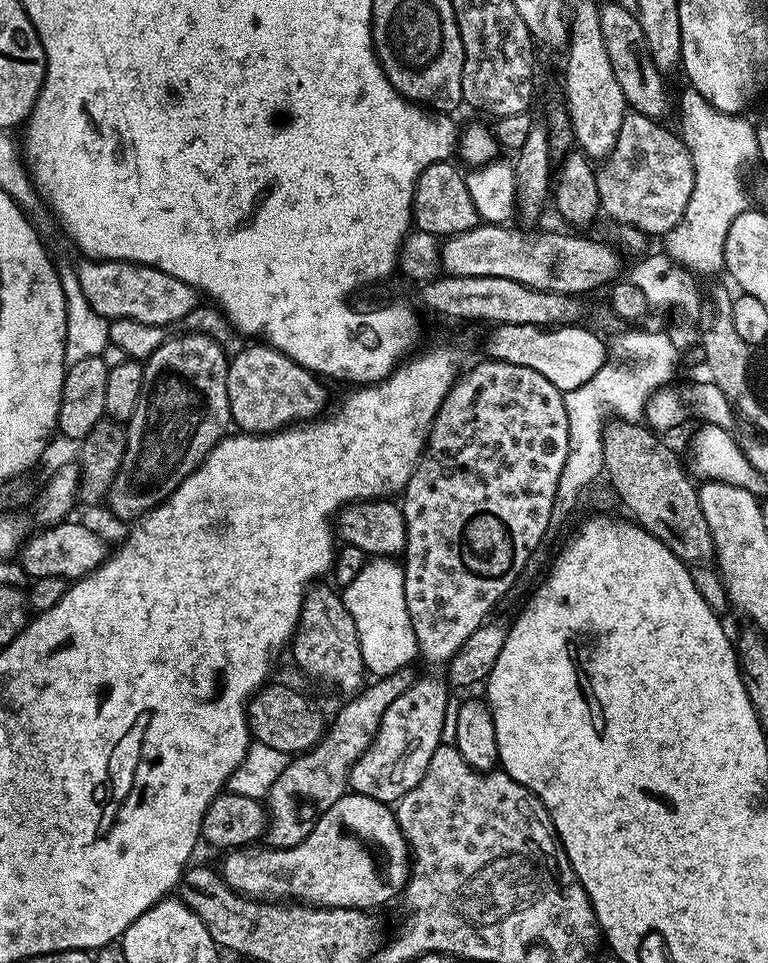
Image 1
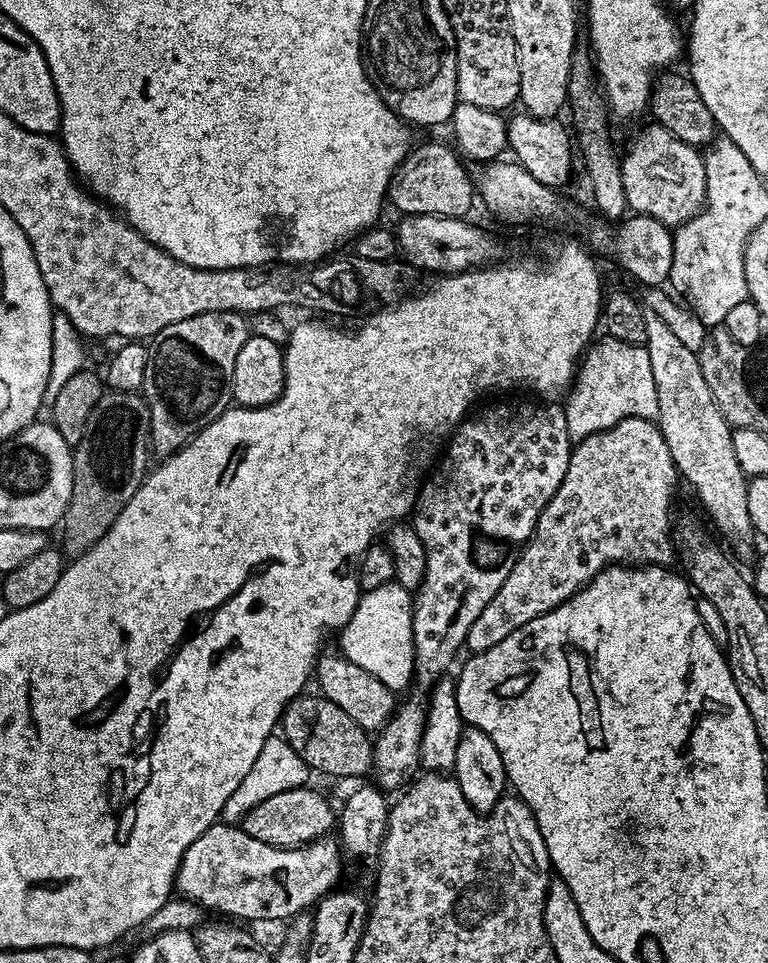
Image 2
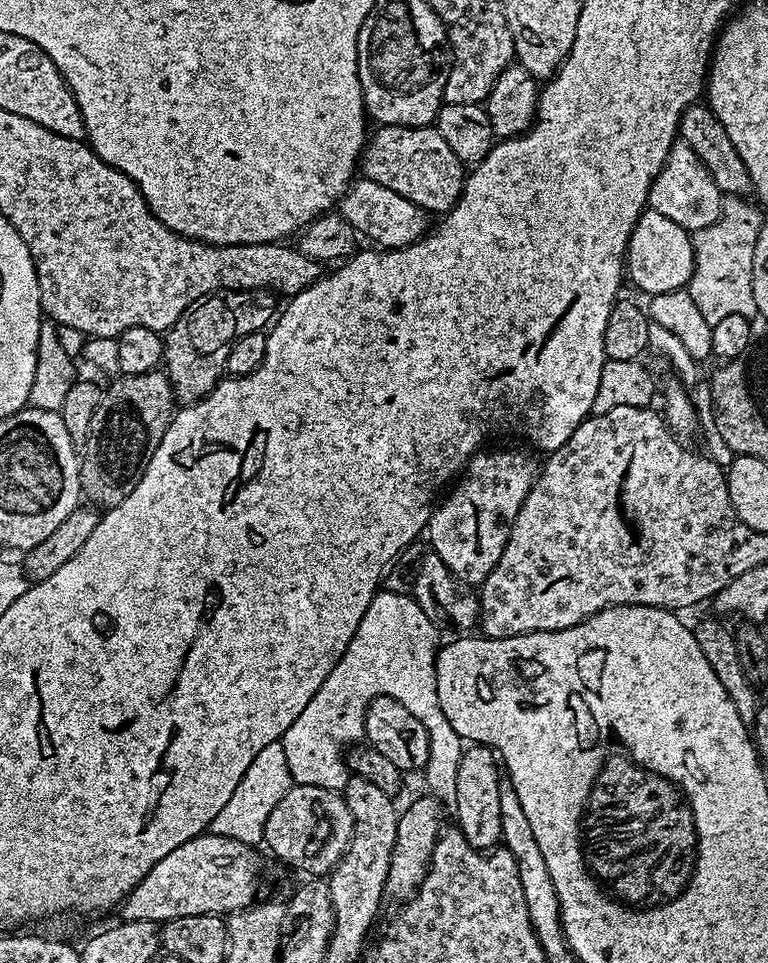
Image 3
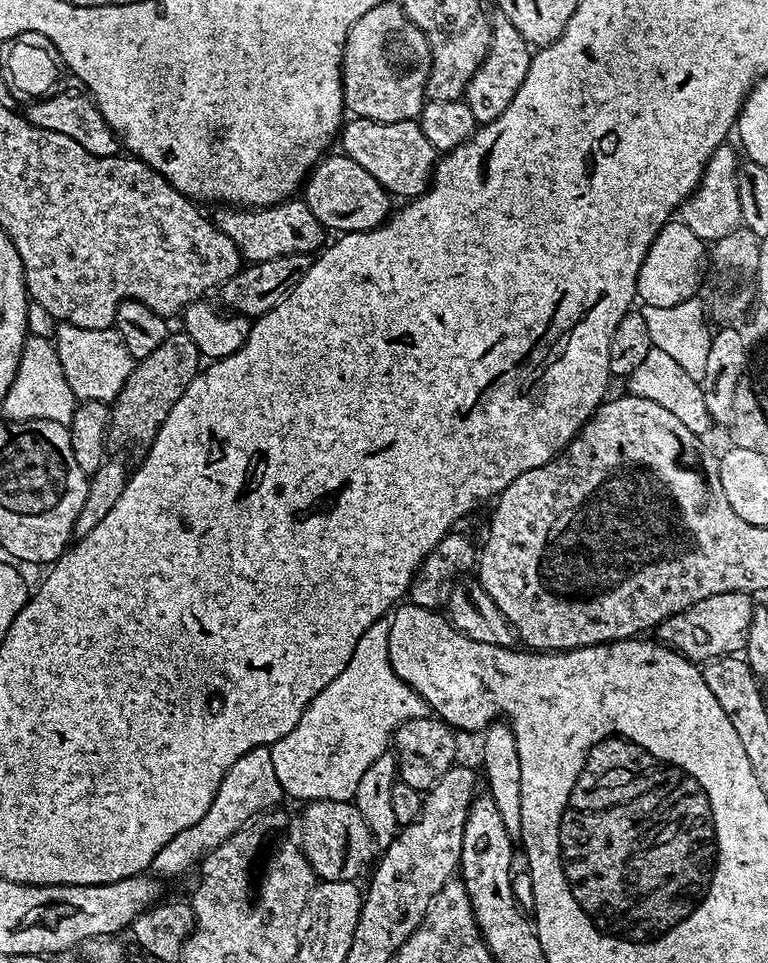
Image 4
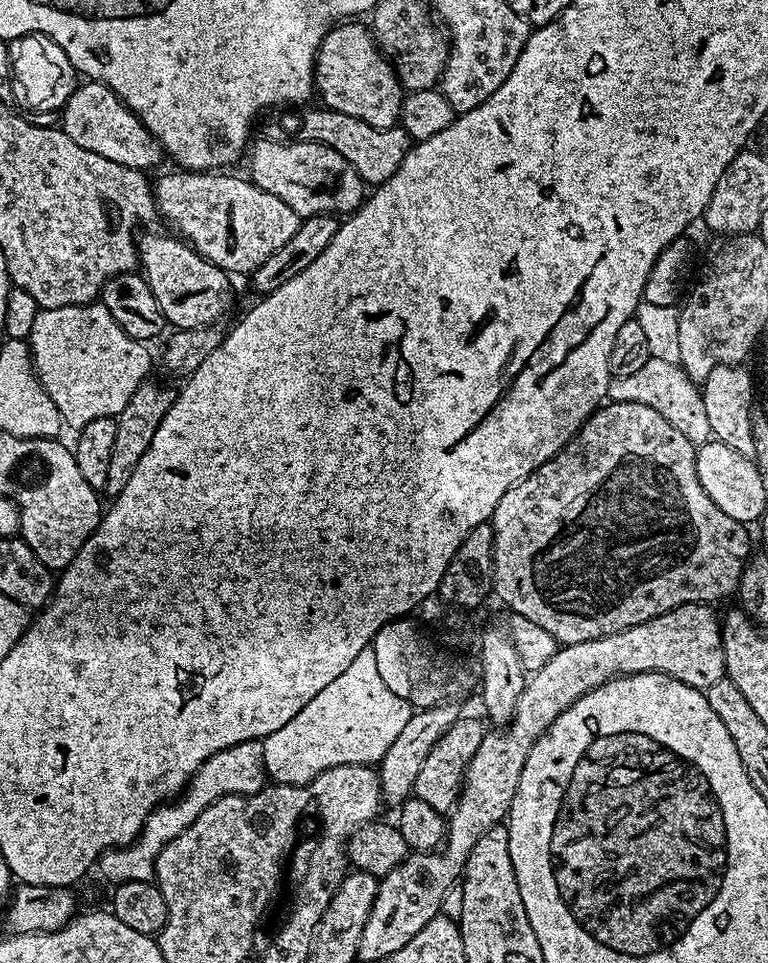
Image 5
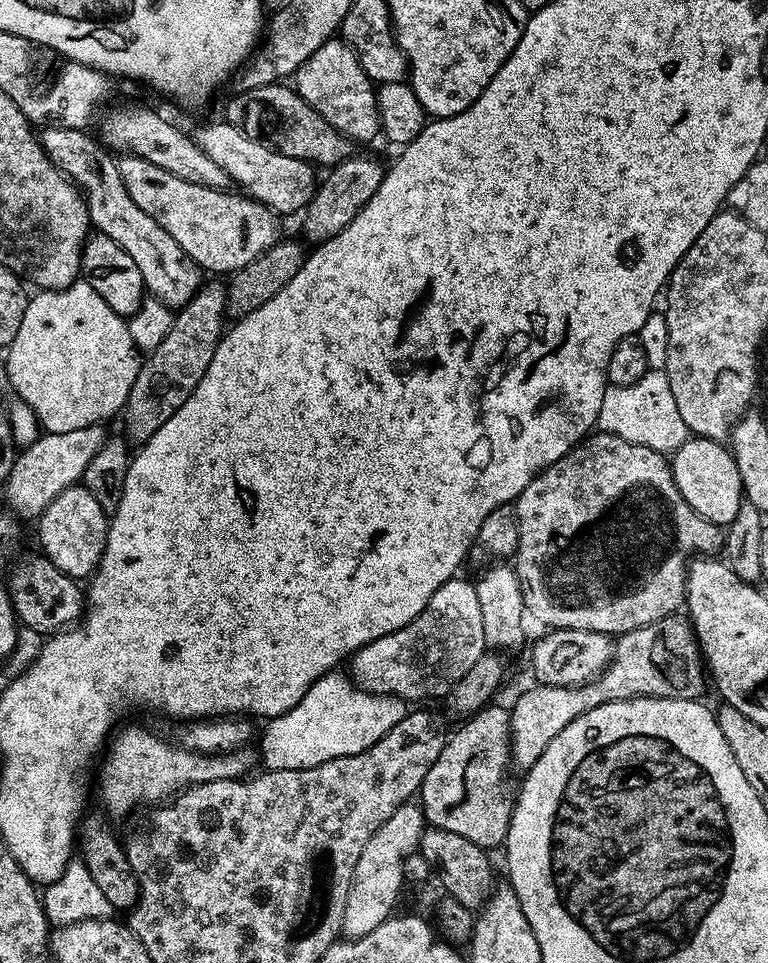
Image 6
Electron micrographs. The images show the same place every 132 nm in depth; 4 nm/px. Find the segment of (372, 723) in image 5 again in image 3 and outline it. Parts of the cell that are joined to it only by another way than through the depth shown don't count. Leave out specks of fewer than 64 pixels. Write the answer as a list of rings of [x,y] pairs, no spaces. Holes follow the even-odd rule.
[[[377,592],[370,606],[366,606],[366,614],[362,614],[362,622],[358,622],[358,630],[354,638],[350,638],[346,654],[342,654],[334,670],[330,670],[326,682],[322,682],[318,694],[310,698],[306,710],[302,710],[302,714],[290,722],[290,730],[286,730],[282,743],[293,785],[343,789],[350,775],[345,753],[350,746],[359,745],[364,740],[368,703],[385,696],[402,702],[402,706],[426,726],[430,758],[422,769],[422,776],[428,779],[427,791],[441,804],[455,805],[458,762],[462,762],[466,744],[454,726],[450,726],[438,702],[436,653],[442,644],[440,636],[441,629],[422,614],[422,606],[418,606],[411,595]]]

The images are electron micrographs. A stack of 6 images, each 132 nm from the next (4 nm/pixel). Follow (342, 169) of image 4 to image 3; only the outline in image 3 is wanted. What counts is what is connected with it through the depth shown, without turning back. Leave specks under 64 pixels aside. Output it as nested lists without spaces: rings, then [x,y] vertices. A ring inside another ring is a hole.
[[[367,178],[353,179],[343,196],[339,197],[338,211],[363,239],[365,236],[366,239],[373,240],[376,243],[373,245],[384,250],[410,246],[430,231],[429,213],[387,189],[386,186]]]

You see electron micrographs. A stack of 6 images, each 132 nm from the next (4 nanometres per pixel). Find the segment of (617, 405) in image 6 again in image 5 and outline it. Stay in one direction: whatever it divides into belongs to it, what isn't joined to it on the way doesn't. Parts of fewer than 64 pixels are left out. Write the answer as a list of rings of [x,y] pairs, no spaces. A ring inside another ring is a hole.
[[[651,358],[635,374],[627,378],[613,377],[608,383],[607,397],[613,402],[638,402],[658,411],[676,430],[690,438],[697,446],[711,439],[710,422],[707,421],[706,406],[701,400],[701,389],[685,374],[679,363],[674,364]]]

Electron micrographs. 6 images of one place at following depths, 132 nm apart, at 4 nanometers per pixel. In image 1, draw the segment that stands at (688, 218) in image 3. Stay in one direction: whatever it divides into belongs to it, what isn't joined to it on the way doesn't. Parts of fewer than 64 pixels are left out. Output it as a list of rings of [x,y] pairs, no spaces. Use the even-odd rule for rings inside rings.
[[[628,110],[624,116],[617,142],[599,165],[596,181],[603,215],[617,220],[617,225],[636,227],[648,238],[663,238],[686,214],[686,202],[690,202],[690,190],[694,190],[694,166],[683,140],[659,120],[651,120],[642,114]]]

